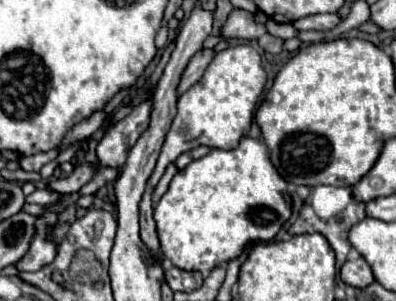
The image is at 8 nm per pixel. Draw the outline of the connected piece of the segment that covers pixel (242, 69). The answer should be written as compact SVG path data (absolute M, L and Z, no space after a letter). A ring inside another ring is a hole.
M235 45L235 47L227 47L223 51L219 51L213 59L211 65L207 65L201 81L197 81L189 91L185 91L179 101L177 101L177 115L173 119L173 125L165 137L161 155L157 159L157 165L147 181L141 205L139 205L139 213L141 213L141 239L145 241L145 245L157 255L161 257L159 251L159 239L157 239L157 225L153 219L153 201L151 201L151 193L157 185L157 181L161 179L161 175L165 173L167 165L171 165L181 153L187 153L199 145L211 147L211 149L235 149L239 145L239 139L245 135L245 131L251 125L253 119L253 111L255 105L259 101L259 95L265 89L265 69L261 63L261 55L249 47L249 45ZM181 125L189 127L187 135L179 135L177 129Z

